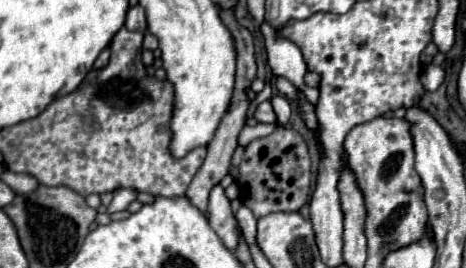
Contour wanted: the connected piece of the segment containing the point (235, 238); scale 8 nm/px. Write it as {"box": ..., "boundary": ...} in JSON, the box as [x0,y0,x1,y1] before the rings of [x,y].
{"box":[207,183,241,251],"boundary":[[[217,183],[217,187],[213,187],[213,191],[209,193],[209,205],[207,205],[207,217],[209,223],[213,227],[213,231],[221,237],[221,241],[225,243],[225,247],[229,251],[235,251],[239,245],[239,237],[241,237],[241,227],[231,211],[231,201],[225,195],[225,189],[221,187],[221,183]]]}

